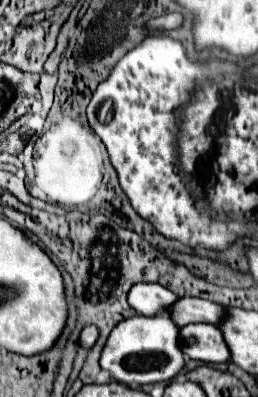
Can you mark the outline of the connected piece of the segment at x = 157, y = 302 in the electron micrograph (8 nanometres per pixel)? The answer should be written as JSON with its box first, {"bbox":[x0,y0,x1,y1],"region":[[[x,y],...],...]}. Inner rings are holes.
{"bbox":[127,282,177,316],"region":[[[141,282],[141,284],[133,284],[127,300],[129,300],[129,306],[137,314],[159,316],[159,314],[165,314],[165,308],[169,304],[173,304],[177,300],[177,296],[161,284]]]}

